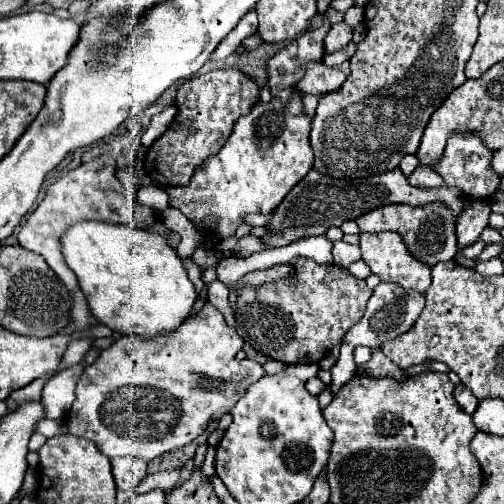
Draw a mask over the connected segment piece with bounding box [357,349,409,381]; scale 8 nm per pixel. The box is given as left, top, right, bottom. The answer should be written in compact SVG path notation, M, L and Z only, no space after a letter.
M373 349L371 359L369 359L365 365L357 367L357 373L359 373L359 375L367 373L369 377L391 377L391 379L397 379L397 381L409 377L409 375L407 375L405 371L401 371L395 363L391 363L391 361L381 353L381 349Z

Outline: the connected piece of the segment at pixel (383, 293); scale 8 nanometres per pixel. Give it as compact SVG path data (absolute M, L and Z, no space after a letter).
M379 283L373 291L373 297L367 303L367 311L363 315L363 319L349 329L349 333L345 335L345 343L341 347L341 355L339 355L339 363L331 369L331 377L333 377L333 387L331 393L335 395L351 377L355 371L355 363L353 363L353 349L357 345L365 345L365 347L379 347L385 341L391 341L403 333L407 333L413 323L417 321L419 313L425 307L425 297L417 291L405 291L401 289L397 283Z

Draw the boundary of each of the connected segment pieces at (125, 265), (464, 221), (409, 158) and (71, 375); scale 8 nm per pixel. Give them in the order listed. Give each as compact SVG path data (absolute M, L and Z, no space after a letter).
M101 221L75 223L63 237L63 255L73 273L79 279L81 291L87 299L91 315L111 331L119 335L137 335L141 339L153 339L161 333L173 333L181 323L191 317L197 301L197 291L187 277L183 261L177 251L169 247L167 239L151 231L141 231L125 225L111 225Z
M467 199L465 201L465 211L461 219L457 219L457 241L459 249L475 243L481 235L481 231L489 225L489 215L491 207L489 201L481 199Z
M415 154L405 155L405 157L399 163L399 169L405 176L410 175L415 168L419 165L419 159Z
M73 367L49 379L41 395L41 401L45 403L49 419L59 419L65 413L69 413L69 407L73 405L73 399L75 399L75 393L73 393L75 383L77 383L77 373Z

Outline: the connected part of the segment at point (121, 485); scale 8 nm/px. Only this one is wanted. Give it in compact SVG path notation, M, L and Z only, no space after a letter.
M115 457L111 459L111 465L113 465L113 477L117 483L117 489L127 493L133 493L133 489L147 475L147 463L137 457Z

